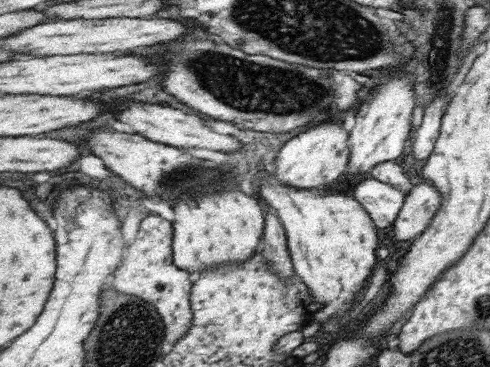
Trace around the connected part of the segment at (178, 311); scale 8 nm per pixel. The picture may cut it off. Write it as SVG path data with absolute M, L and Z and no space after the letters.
M156 214L144 217L138 239L130 245L126 259L122 259L122 267L116 271L114 287L124 295L135 295L146 299L148 303L154 303L166 323L165 340L174 346L182 337L186 337L194 325L190 294L193 293L195 277L174 263L173 237L172 222Z

